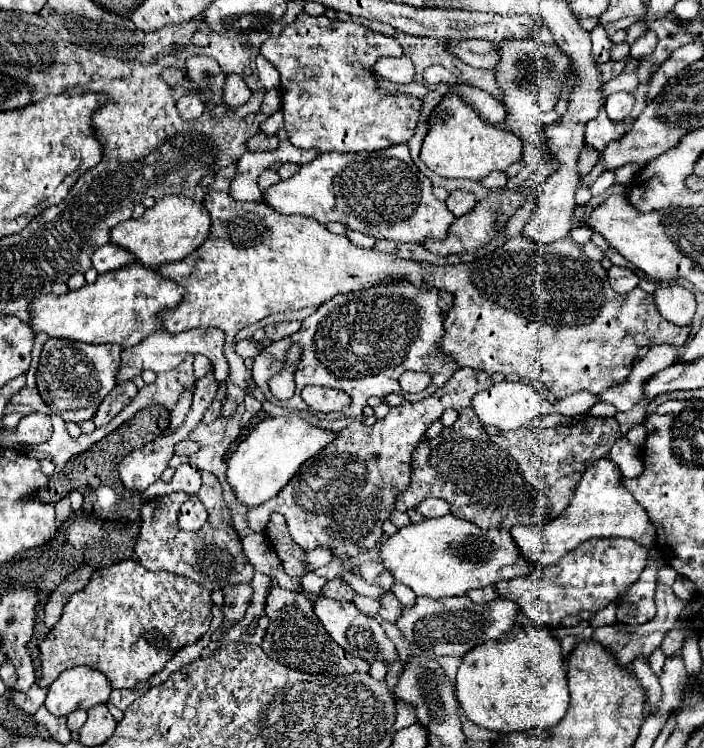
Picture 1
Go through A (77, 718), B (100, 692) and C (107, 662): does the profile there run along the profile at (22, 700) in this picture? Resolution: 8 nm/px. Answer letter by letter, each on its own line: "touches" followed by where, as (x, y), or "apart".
A: apart
B: touches (46, 695)
C: touches (41, 685)

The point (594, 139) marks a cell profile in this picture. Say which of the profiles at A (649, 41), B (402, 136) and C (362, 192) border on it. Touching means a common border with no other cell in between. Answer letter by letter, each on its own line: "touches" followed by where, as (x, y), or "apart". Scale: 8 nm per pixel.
A: apart
B: apart
C: apart

